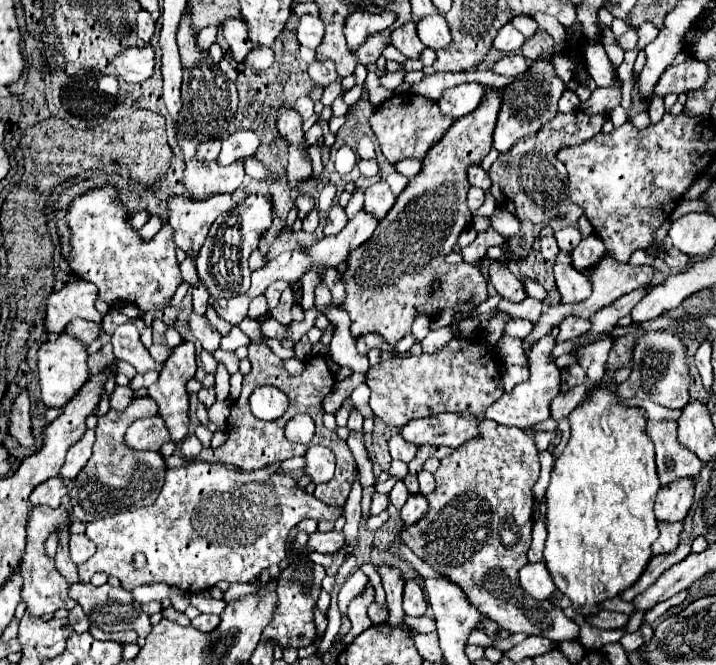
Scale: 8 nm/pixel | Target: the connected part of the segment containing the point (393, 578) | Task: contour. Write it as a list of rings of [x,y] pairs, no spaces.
[[[382,564],[376,568],[380,578],[382,578],[382,586],[384,586],[384,592],[386,592],[386,602],[388,602],[388,608],[390,608],[390,618],[388,618],[388,624],[390,626],[398,626],[398,628],[404,628],[404,630],[410,630],[402,624],[402,618],[404,618],[404,610],[402,610],[402,588],[404,588],[404,576],[398,568],[390,566],[390,564]]]

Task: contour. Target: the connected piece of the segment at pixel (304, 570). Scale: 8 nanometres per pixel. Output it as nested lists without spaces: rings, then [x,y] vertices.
[[[310,560],[292,562],[286,570],[282,570],[280,584],[278,584],[278,610],[272,624],[264,630],[266,640],[278,642],[282,648],[302,648],[310,646],[314,638],[314,604],[320,596],[320,580],[322,580],[320,566]]]

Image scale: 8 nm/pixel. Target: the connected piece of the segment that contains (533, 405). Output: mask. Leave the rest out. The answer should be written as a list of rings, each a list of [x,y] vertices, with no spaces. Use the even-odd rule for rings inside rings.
[[[552,334],[544,336],[538,344],[532,346],[530,352],[530,378],[526,382],[516,384],[511,392],[504,392],[492,408],[488,408],[486,416],[490,420],[496,420],[504,426],[516,426],[516,428],[530,428],[532,424],[550,418],[550,400],[560,394],[560,368],[556,368],[552,360],[552,350],[556,346],[556,338]]]

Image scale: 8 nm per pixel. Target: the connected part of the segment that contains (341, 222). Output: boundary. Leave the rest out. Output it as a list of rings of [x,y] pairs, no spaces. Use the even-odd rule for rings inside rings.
[[[334,204],[326,216],[326,226],[324,226],[324,234],[326,236],[336,236],[338,232],[342,232],[342,228],[346,226],[346,214],[344,208],[340,208],[338,204]]]

